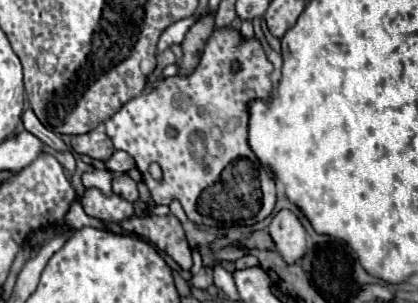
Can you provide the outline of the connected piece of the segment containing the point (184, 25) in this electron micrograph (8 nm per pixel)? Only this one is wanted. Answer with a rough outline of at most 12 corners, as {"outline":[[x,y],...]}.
{"outline":[[194,17],[172,23],[158,41],[158,51],[182,43]]}

